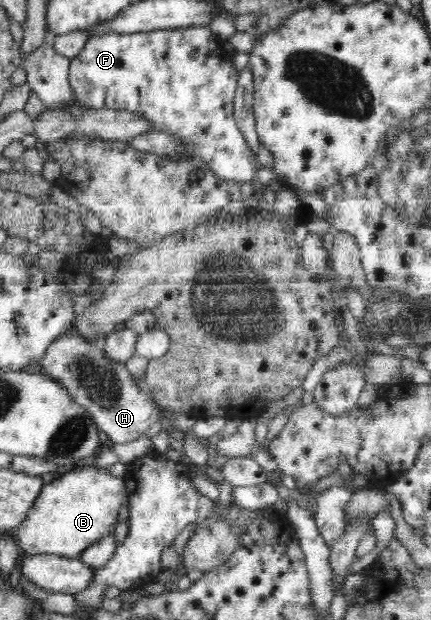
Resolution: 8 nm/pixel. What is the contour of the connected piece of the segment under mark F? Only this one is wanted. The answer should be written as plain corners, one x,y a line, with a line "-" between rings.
178,27
167,28
155,31
137,31
130,33
121,33
117,31
102,32
101,35
93,35
83,46
83,49
75,56
70,58
69,83
73,90
75,99
79,99
81,103
85,103
85,107
91,109
111,109
117,111
127,111
142,115
143,119
154,123
154,131
168,133
178,137
184,145
184,153
173,155
173,158
199,158
204,165
208,165
209,169
219,177
219,179
231,180
235,182
251,182
257,178
257,171
261,169
261,165
255,160
256,155
252,152
252,148
246,142
243,132
237,126
234,118
234,99
235,91
237,91
237,81
239,81
239,70
233,66
231,58
222,47
223,41
216,36
209,27

